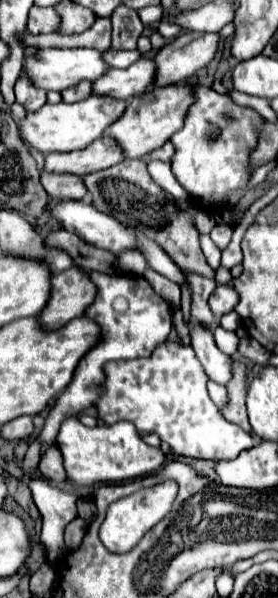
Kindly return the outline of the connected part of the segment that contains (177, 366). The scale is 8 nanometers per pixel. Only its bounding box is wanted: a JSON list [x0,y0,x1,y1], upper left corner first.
[95,341,253,459]

